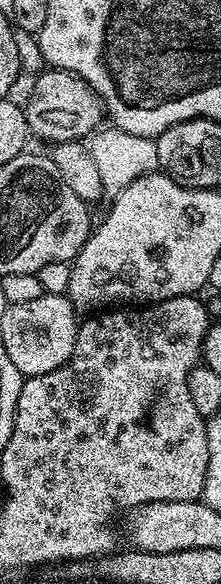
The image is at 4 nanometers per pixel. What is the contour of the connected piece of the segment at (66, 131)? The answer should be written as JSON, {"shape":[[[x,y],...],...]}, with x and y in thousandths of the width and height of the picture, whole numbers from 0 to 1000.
{"shape":[[[222,115],[199,122],[208,125],[186,125],[154,135],[149,154],[136,156],[131,168],[104,173],[136,229],[154,236],[190,235],[217,245],[398,236],[462,212],[457,171],[367,132],[344,132],[294,118]]]}

